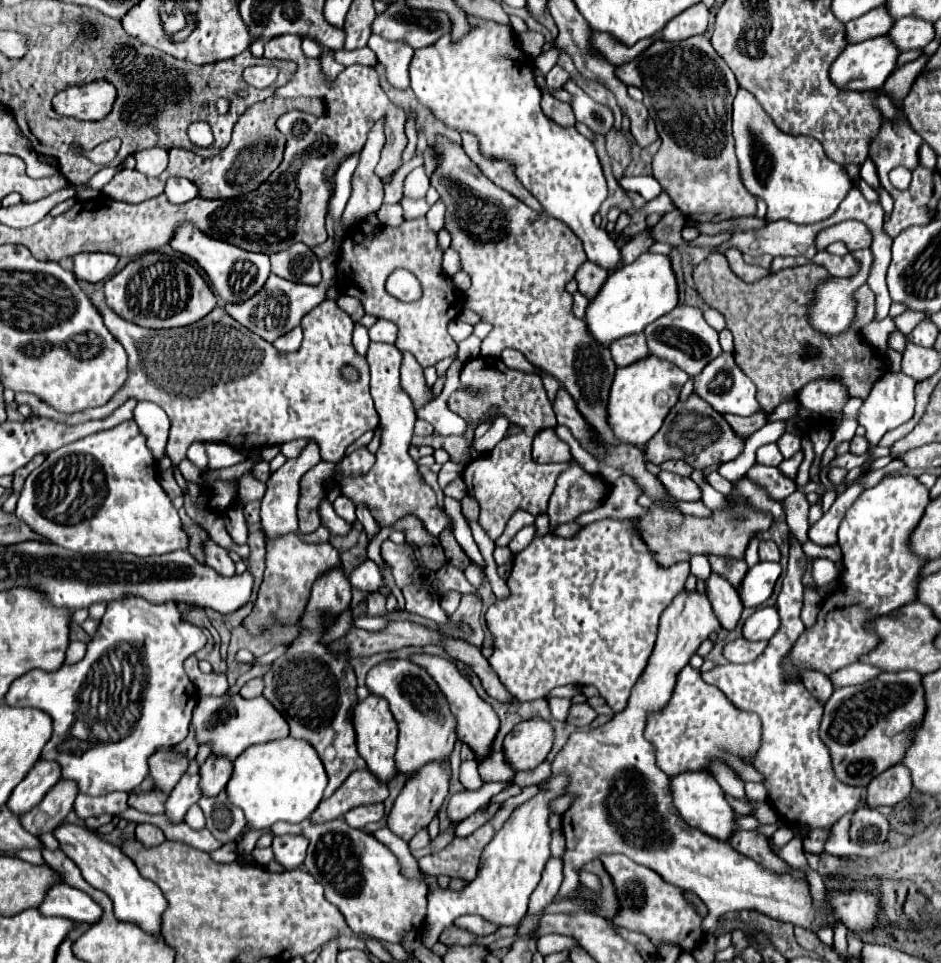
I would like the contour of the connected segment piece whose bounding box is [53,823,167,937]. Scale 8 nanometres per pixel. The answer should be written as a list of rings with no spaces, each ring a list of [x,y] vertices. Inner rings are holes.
[[[63,823],[53,831],[53,835],[59,841],[61,851],[75,861],[75,865],[83,873],[83,879],[113,899],[117,919],[133,921],[143,931],[161,937],[161,915],[167,909],[167,901],[153,881],[139,875],[133,861],[125,857],[119,847],[103,841],[101,837],[97,837],[95,831],[73,823]]]

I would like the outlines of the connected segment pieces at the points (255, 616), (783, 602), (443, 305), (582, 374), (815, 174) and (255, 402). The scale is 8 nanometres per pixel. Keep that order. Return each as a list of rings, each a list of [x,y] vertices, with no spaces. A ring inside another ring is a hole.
[[[289,533],[275,539],[265,537],[265,549],[265,573],[259,587],[259,597],[251,615],[245,619],[245,627],[253,635],[259,635],[257,627],[267,625],[273,619],[295,621],[309,601],[311,583],[317,579],[317,575],[327,569],[339,567],[341,563],[339,553],[331,543],[305,543],[299,539],[299,533]]]
[[[793,539],[789,551],[791,551],[789,569],[777,599],[781,627],[769,639],[767,649],[753,663],[747,665],[727,663],[715,667],[713,671],[701,673],[701,677],[705,683],[719,687],[737,709],[759,713],[763,723],[763,741],[761,749],[755,755],[757,759],[753,759],[753,767],[767,777],[765,787],[769,791],[769,805],[775,809],[777,817],[791,829],[801,823],[809,823],[811,829],[829,829],[845,813],[857,807],[861,789],[841,783],[835,777],[829,749],[819,737],[819,723],[823,715],[823,707],[819,705],[819,701],[803,687],[801,681],[799,683],[783,681],[781,661],[785,659],[797,637],[805,631],[805,625],[799,617],[803,607],[801,575],[805,569],[805,553],[797,539]]]
[[[425,217],[403,221],[399,227],[381,227],[361,221],[349,231],[339,253],[339,261],[349,263],[351,267],[347,285],[351,281],[353,287],[341,291],[347,295],[355,295],[361,301],[365,313],[377,319],[393,321],[399,329],[395,345],[399,347],[399,351],[411,352],[421,367],[431,367],[437,361],[457,353],[457,343],[451,339],[448,325],[451,319],[455,319],[461,313],[463,297],[459,287],[455,287],[453,279],[443,275],[445,271],[441,267],[441,257],[443,257],[443,249],[437,245],[437,233],[429,229]],[[357,233],[361,233],[363,239],[357,239]],[[399,267],[409,269],[421,281],[423,295],[419,301],[401,303],[399,299],[391,297],[385,291],[387,277]]]
[[[437,137],[439,143],[435,151],[441,155],[441,163],[431,177],[431,185],[439,191],[441,199],[447,205],[445,213],[445,229],[451,233],[451,247],[461,255],[461,267],[471,275],[471,289],[465,293],[465,307],[477,311],[483,321],[493,325],[493,331],[481,343],[483,357],[499,357],[503,349],[511,347],[521,351],[529,363],[539,367],[541,371],[553,375],[573,397],[577,409],[589,427],[597,433],[599,443],[607,451],[609,447],[621,445],[621,441],[613,439],[613,431],[609,431],[609,423],[605,423],[605,407],[609,405],[609,387],[613,383],[613,375],[617,365],[611,359],[609,347],[601,347],[601,343],[593,343],[593,335],[585,331],[585,321],[577,319],[571,311],[573,297],[567,293],[565,285],[575,277],[575,271],[581,263],[585,263],[585,251],[581,247],[581,239],[565,227],[565,223],[529,209],[511,193],[497,187],[489,181],[481,169],[467,157],[463,147],[449,143],[445,137]]]
[[[739,89],[733,101],[733,137],[741,169],[741,183],[753,197],[767,203],[767,223],[779,219],[797,225],[823,221],[833,215],[849,193],[849,187],[853,187],[845,169],[825,155],[817,139],[805,135],[795,137],[779,131],[757,99],[745,89]]]
[[[93,301],[93,305],[97,305],[97,311],[101,313],[105,327],[125,347],[129,355],[129,377],[127,383],[121,387],[121,391],[117,391],[117,395],[107,405],[81,411],[75,415],[65,415],[61,411],[57,413],[57,409],[37,399],[37,395],[33,397],[29,393],[17,393],[15,395],[17,404],[31,405],[33,413],[39,417],[49,417],[59,423],[77,425],[77,423],[103,419],[111,415],[117,407],[121,407],[121,403],[125,403],[131,397],[137,401],[157,403],[171,419],[167,457],[171,459],[173,465],[179,465],[181,459],[187,457],[187,449],[195,441],[227,443],[235,451],[241,451],[241,449],[283,445],[299,437],[315,439],[321,451],[321,459],[339,463],[343,459],[345,449],[357,437],[361,437],[365,431],[375,431],[379,425],[377,411],[369,395],[369,365],[365,357],[357,355],[353,349],[352,333],[355,323],[345,311],[337,307],[335,301],[323,301],[303,317],[305,339],[301,349],[295,353],[279,353],[271,343],[265,343],[259,335],[251,333],[247,327],[241,327],[223,307],[215,307],[209,315],[205,315],[203,319],[187,327],[145,329],[117,317],[115,311],[105,305],[105,301]],[[347,365],[359,371],[357,383],[349,383],[343,379],[341,369]]]

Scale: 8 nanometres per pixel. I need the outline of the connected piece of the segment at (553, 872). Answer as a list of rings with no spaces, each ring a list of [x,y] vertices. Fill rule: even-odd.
[[[549,857],[545,869],[543,869],[543,879],[537,885],[537,889],[531,895],[529,901],[529,917],[521,921],[519,935],[529,935],[541,919],[541,911],[547,903],[551,903],[561,887],[563,881],[563,859],[561,857]]]

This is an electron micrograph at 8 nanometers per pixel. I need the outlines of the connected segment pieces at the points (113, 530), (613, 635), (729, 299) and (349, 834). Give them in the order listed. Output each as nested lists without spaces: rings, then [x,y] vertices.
[[[135,421],[53,451],[25,481],[15,515],[51,543],[81,553],[163,555],[187,549],[177,509],[157,483],[155,459]]]
[[[603,519],[583,527],[571,539],[547,533],[533,539],[533,543],[515,557],[511,577],[507,579],[511,595],[493,603],[485,613],[485,623],[493,637],[489,665],[515,699],[533,701],[545,697],[559,685],[593,685],[615,713],[625,709],[629,691],[653,651],[659,615],[669,607],[675,595],[685,589],[689,577],[689,563],[677,563],[669,569],[657,567],[633,525],[635,519]]]
[[[711,253],[695,267],[693,279],[703,301],[725,317],[735,339],[735,363],[757,385],[757,401],[767,415],[771,415],[779,403],[797,399],[809,381],[829,377],[839,379],[849,397],[865,399],[873,383],[887,371],[885,355],[875,351],[861,335],[861,329],[875,317],[875,295],[869,285],[861,285],[853,293],[857,299],[857,315],[845,335],[817,335],[805,319],[805,307],[809,307],[809,299],[813,299],[813,287],[817,287],[821,279],[829,279],[825,267],[809,263],[769,273],[757,283],[745,283],[731,271],[725,255]]]
[[[305,819],[299,825],[275,823],[273,833],[295,833],[309,839],[303,865],[325,887],[325,899],[343,913],[349,929],[389,943],[401,943],[407,931],[421,931],[427,915],[427,885],[405,879],[396,856],[367,831],[351,829],[343,819],[323,823],[321,827]]]

